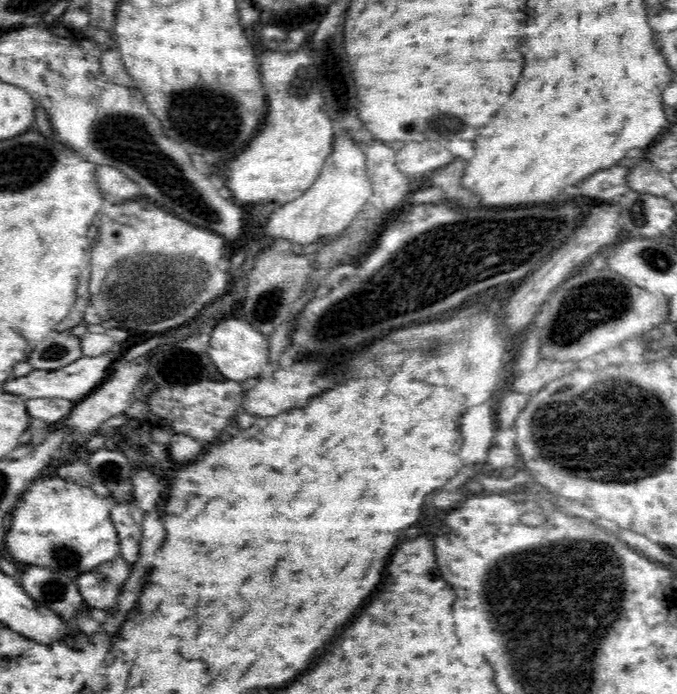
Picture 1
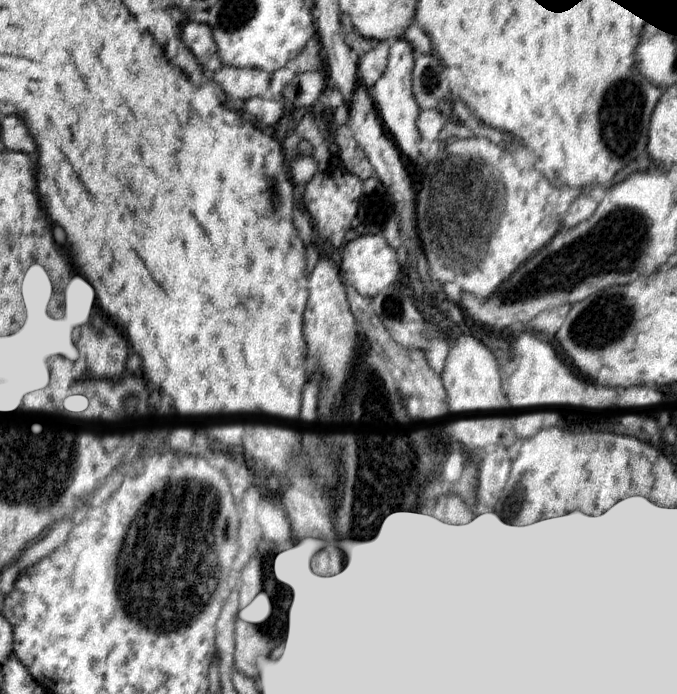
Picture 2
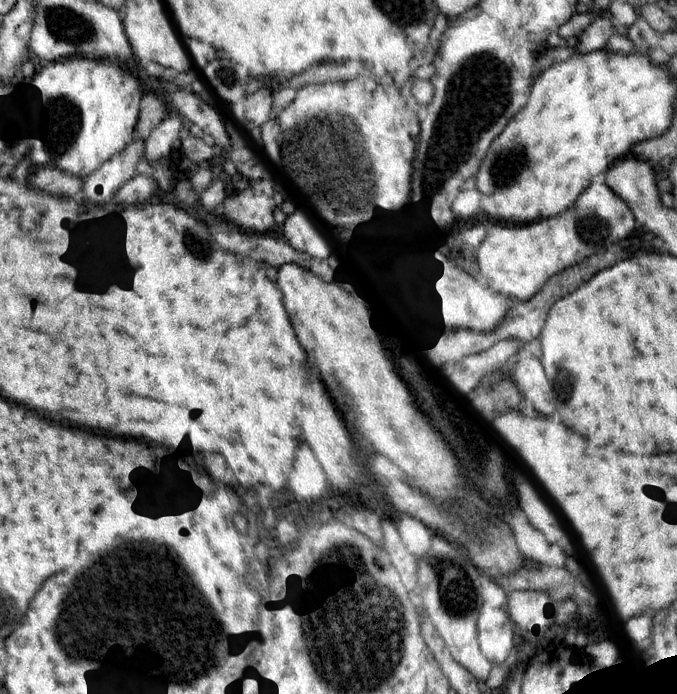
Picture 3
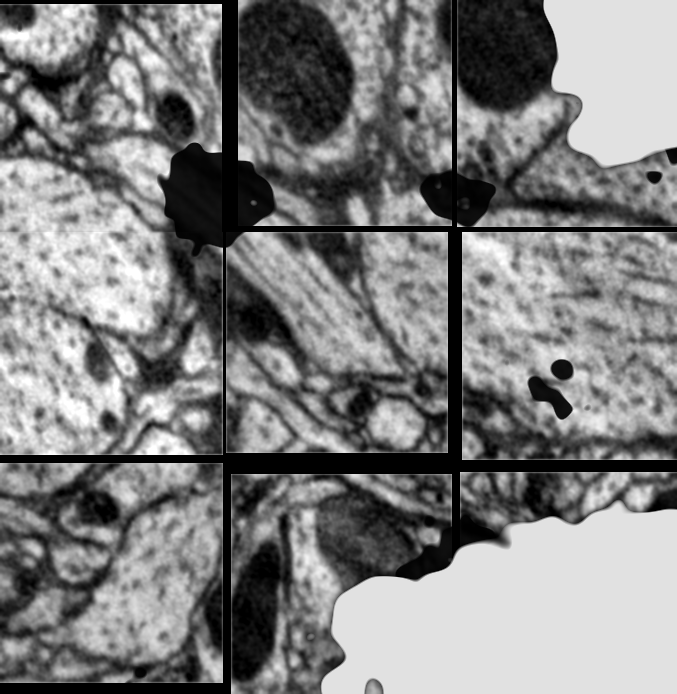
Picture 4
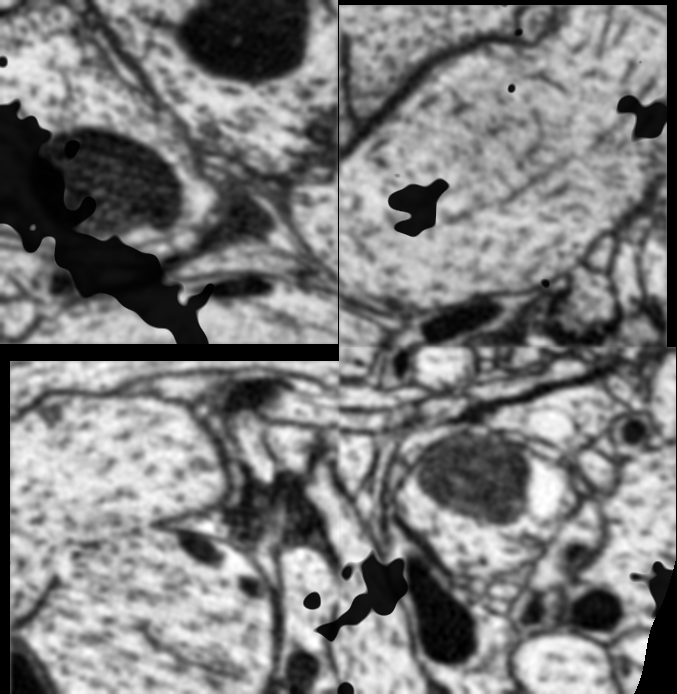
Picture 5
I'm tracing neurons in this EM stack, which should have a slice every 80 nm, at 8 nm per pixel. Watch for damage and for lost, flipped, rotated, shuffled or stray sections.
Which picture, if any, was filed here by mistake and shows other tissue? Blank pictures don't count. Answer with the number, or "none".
none

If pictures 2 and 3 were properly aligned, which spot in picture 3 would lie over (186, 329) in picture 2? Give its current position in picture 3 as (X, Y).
(189, 395)

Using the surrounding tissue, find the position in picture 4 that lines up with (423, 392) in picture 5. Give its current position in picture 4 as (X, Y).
(367, 433)

